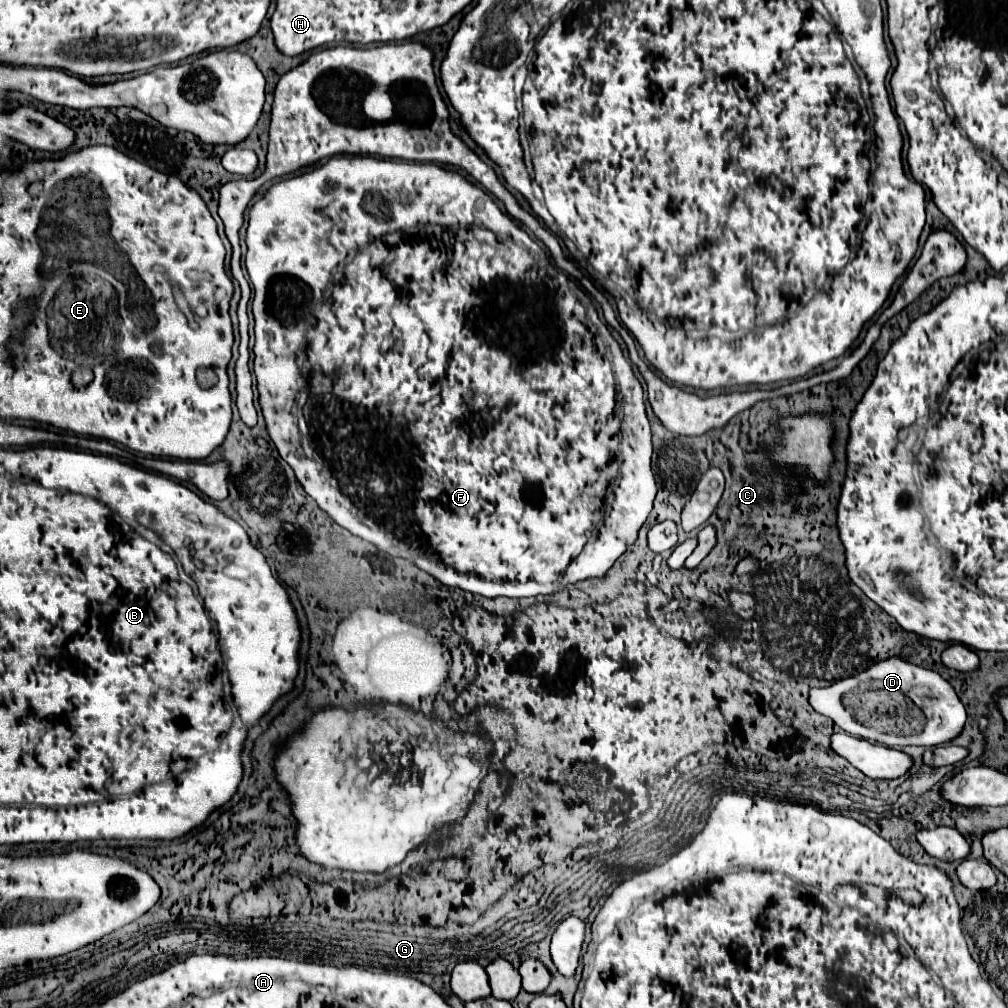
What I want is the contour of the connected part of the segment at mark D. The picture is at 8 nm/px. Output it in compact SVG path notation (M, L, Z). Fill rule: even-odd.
M888 658L864 672L838 680L828 688L812 688L810 706L830 718L850 736L880 742L888 748L940 746L954 740L966 722L966 710L954 688L932 670L910 664L902 658Z

